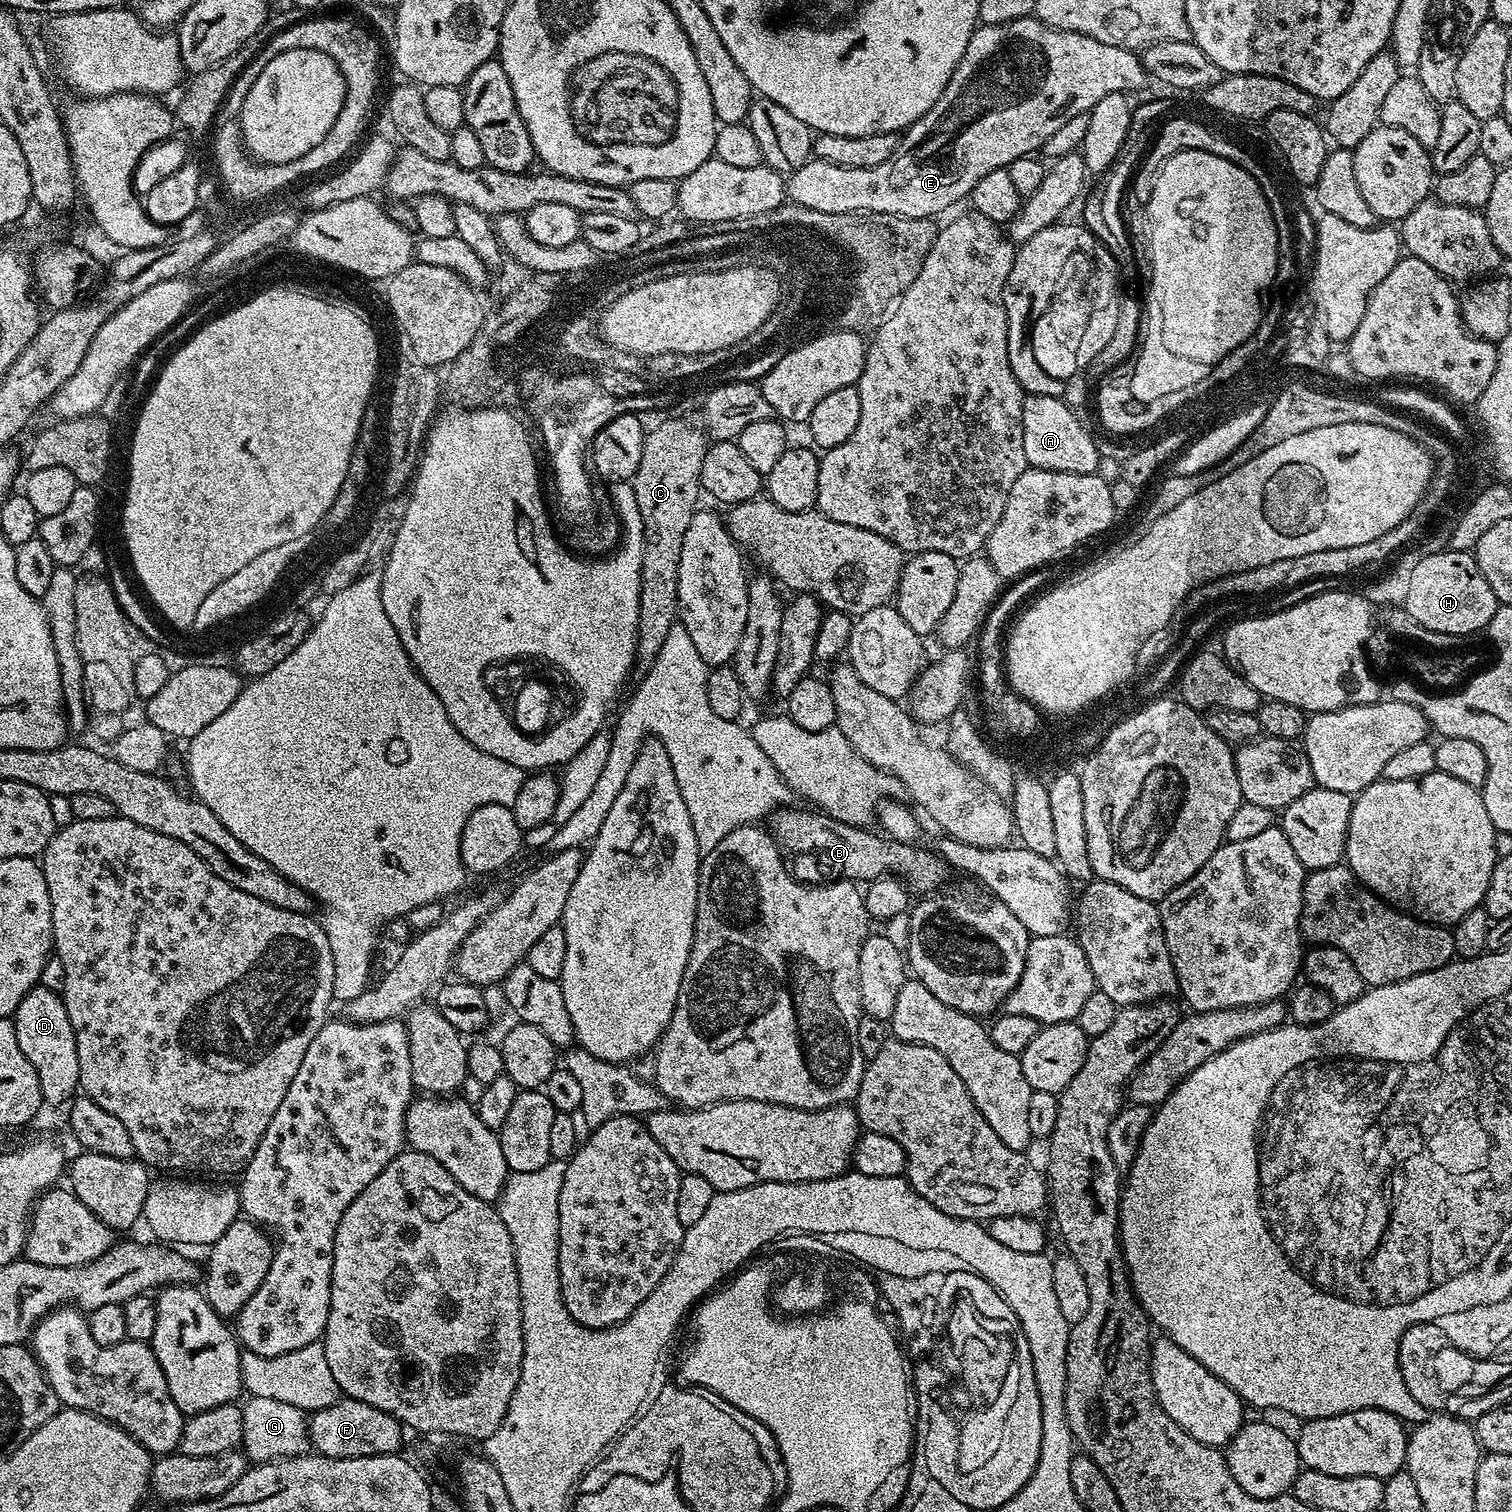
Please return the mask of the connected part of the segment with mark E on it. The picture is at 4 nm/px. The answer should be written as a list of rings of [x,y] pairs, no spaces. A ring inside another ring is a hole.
[[[1035,15],[1023,16],[1014,22],[1006,22],[1005,24],[980,24],[972,31],[970,42],[966,42],[966,54],[962,54],[950,82],[946,82],[946,90],[942,90],[938,102],[934,102],[934,106],[930,106],[930,110],[926,110],[926,114],[922,114],[922,118],[918,118],[906,129],[898,150],[894,150],[894,154],[890,158],[886,158],[886,162],[882,162],[882,166],[870,166],[870,170],[850,170],[846,166],[836,166],[834,162],[813,158],[807,160],[797,172],[791,173],[787,177],[786,196],[793,204],[801,204],[810,210],[820,210],[826,214],[853,212],[879,214],[881,217],[886,215],[904,216],[906,219],[936,218],[939,217],[939,212],[946,211],[951,204],[958,203],[963,196],[964,199],[971,197],[974,186],[978,186],[978,182],[982,182],[982,178],[986,178],[986,174],[999,168],[1007,168],[1018,158],[1033,155],[1037,150],[1043,149],[1046,138],[1050,138],[1050,134],[1056,133],[1065,122],[1070,122],[1070,118],[1078,118],[1087,114],[1101,98],[1106,98],[1106,94],[1140,92],[1144,88],[1144,83],[1149,83],[1149,80],[1150,77],[1144,68],[1144,63],[1133,49],[1122,46],[1106,46],[1106,42],[1098,42],[1086,34],[1051,28],[1043,24],[1041,20],[1037,20]]]

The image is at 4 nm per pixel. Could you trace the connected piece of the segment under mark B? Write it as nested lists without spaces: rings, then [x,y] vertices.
[[[796,807],[777,808],[767,817],[766,831],[772,835],[772,843],[780,849],[788,871],[798,881],[814,885],[833,880],[871,882],[881,880],[884,876],[894,876],[904,881],[909,893],[936,894],[954,876],[951,865],[931,847],[920,848],[915,843],[903,844],[879,831],[868,832],[872,830],[838,822],[820,810]]]

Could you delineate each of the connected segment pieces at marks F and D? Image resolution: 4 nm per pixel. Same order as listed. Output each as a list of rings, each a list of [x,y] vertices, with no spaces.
[[[341,1398],[336,1404],[326,1406],[325,1409],[313,1411],[307,1417],[308,1442],[319,1455],[330,1458],[358,1458],[359,1456],[390,1456],[401,1451],[400,1443],[406,1435],[400,1421],[395,1420],[390,1414],[378,1410],[374,1406],[366,1406],[366,1402]]]
[[[39,986],[31,988],[18,1006],[14,1023],[18,1046],[22,1046],[22,1054],[30,1058],[30,1066],[34,1066],[34,1074],[38,1074],[43,1103],[67,1105],[80,1088],[80,1071],[76,1031],[70,1026],[63,995]]]

